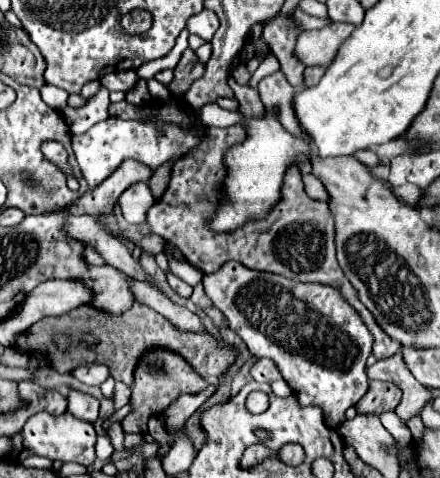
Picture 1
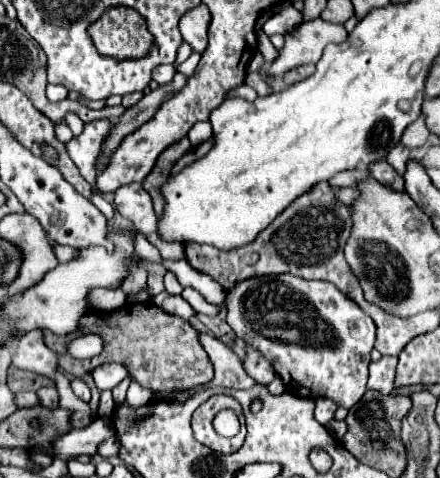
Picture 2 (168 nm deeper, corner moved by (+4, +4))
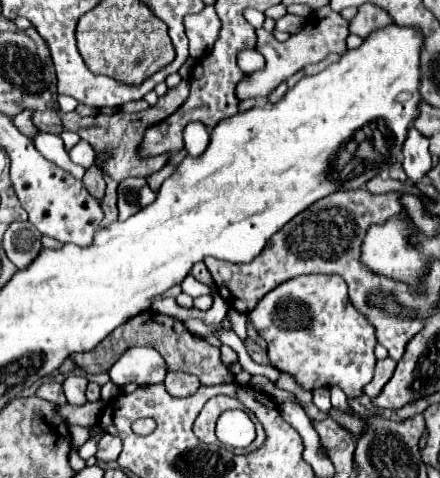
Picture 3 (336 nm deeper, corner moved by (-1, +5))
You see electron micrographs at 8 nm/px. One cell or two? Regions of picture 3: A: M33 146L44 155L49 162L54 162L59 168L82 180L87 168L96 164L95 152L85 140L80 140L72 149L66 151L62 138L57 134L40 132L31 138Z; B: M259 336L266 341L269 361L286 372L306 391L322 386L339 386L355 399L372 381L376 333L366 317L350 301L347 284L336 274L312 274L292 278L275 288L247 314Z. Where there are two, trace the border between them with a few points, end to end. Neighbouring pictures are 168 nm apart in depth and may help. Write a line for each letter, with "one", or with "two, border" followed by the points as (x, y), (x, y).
A: two, border (68, 151), (69, 159), (85, 169)
B: one

